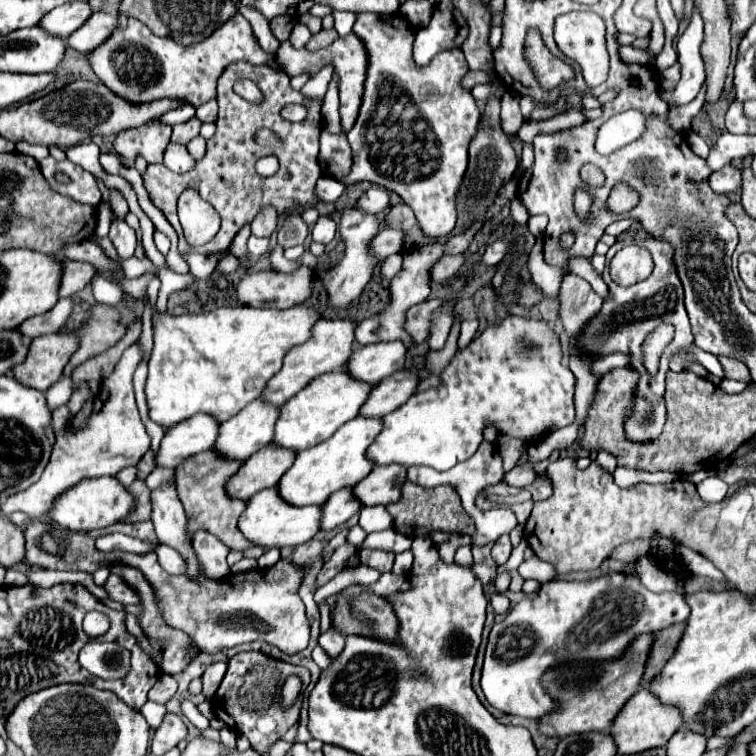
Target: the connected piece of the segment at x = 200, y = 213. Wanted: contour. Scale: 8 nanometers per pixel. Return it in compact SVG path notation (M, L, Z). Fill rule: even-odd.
M194 189L183 191L177 205L177 213L183 225L185 239L191 247L205 245L215 237L219 229L219 213L215 213L215 209L207 201L203 201Z

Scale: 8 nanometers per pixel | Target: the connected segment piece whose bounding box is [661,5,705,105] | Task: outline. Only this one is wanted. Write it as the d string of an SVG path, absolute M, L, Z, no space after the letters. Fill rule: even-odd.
M695 5L691 11L691 19L683 35L677 37L675 49L679 55L679 65L681 65L681 79L677 83L673 93L661 91L661 97L669 105L687 105L691 103L705 79L705 69L703 69L703 59L701 59L701 43L703 43L703 19L699 13L699 7Z

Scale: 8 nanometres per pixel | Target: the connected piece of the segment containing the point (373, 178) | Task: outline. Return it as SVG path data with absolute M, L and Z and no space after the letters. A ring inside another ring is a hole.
M359 13L353 31L359 33L367 47L369 69L357 123L347 133L347 139L353 149L353 169L343 179L343 183L351 185L357 181L371 181L375 185L395 191L413 209L425 237L445 237L455 227L455 193L467 169L467 147L475 135L475 127L481 117L471 93L459 85L461 77L469 71L463 51L441 51L431 59L429 65L417 67L411 57L411 47L417 29L409 25L409 21L399 13Z

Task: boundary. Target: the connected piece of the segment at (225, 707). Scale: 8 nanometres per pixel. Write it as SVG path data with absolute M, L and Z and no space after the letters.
M261 651L233 655L227 663L227 673L213 697L215 717L221 719L235 733L245 735L251 747L263 753L271 743L281 739L299 719L301 697L295 701L295 705L291 705L291 709L283 709L279 705L279 689L291 675L297 675L303 683L309 683L309 669L305 667L295 667L291 663L273 659Z

